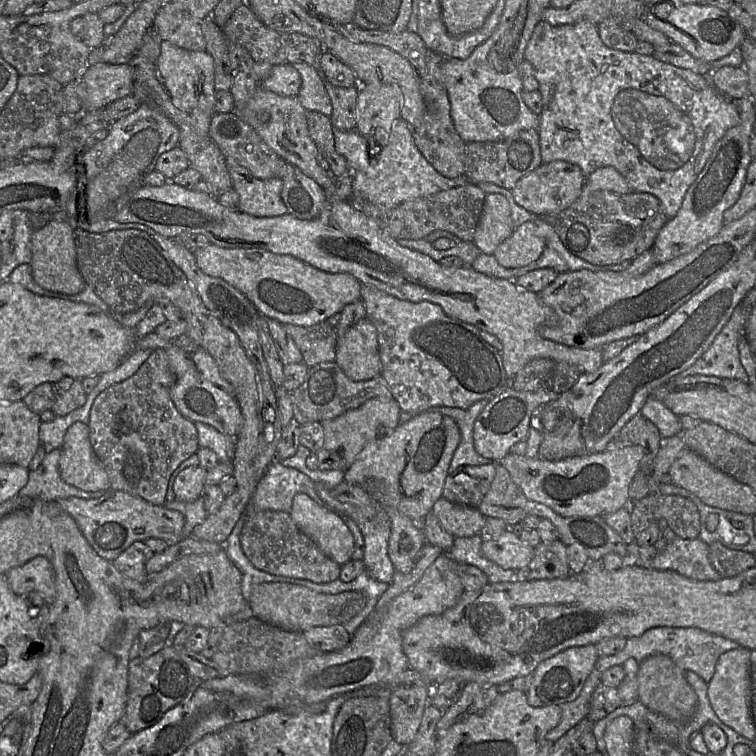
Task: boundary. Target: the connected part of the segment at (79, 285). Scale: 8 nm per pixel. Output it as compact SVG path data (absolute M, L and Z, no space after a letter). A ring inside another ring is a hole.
M51 220L46 226L35 231L31 237L33 280L43 289L76 295L84 290L86 282L79 271L74 240L74 229L66 221Z

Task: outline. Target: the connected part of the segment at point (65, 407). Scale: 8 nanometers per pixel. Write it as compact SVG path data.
M63 377L53 384L55 403L51 410L56 416L65 416L86 403L87 394L81 381Z

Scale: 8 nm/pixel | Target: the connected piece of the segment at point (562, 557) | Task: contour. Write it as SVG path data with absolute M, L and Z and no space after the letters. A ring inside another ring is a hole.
M559 539L552 542L540 542L534 547L532 559L515 571L517 581L563 578L570 574L566 545Z

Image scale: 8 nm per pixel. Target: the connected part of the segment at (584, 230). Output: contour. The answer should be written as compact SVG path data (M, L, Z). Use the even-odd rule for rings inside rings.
M585 184L580 196L568 208L540 217L553 227L570 253L593 265L630 262L651 250L659 231L668 220L660 200L649 193L619 194L591 190Z

